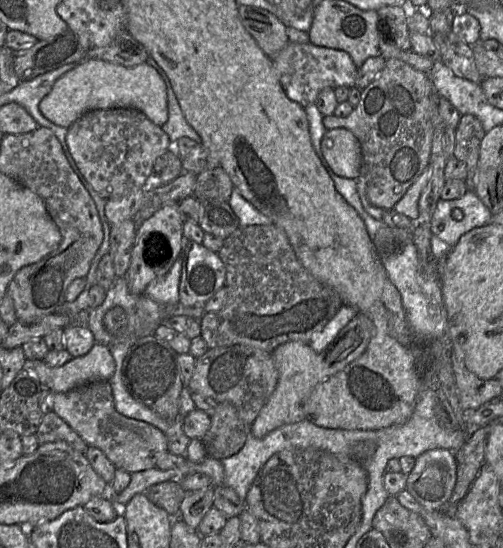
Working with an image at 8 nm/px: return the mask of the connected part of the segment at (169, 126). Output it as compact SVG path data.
M151 56L147 58L146 62L158 72L167 89L168 120L161 126L161 128L168 135L170 142L173 145L181 137L188 137L196 143L200 143L200 136L186 121L172 85L165 72Z

